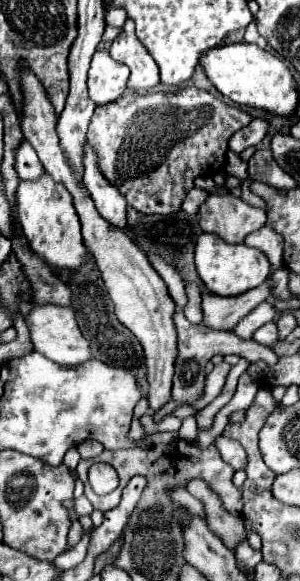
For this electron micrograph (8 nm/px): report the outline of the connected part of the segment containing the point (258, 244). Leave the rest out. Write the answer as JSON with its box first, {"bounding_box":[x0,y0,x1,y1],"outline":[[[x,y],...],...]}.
{"bounding_box":[244,227,284,271],"outline":[[[262,227],[262,229],[258,229],[258,231],[252,231],[252,233],[244,239],[244,243],[248,243],[250,247],[260,249],[260,251],[268,257],[268,261],[270,261],[270,265],[272,265],[274,271],[280,269],[280,267],[284,267],[284,261],[282,261],[284,243],[282,243],[280,233],[276,233],[274,229]]]}

